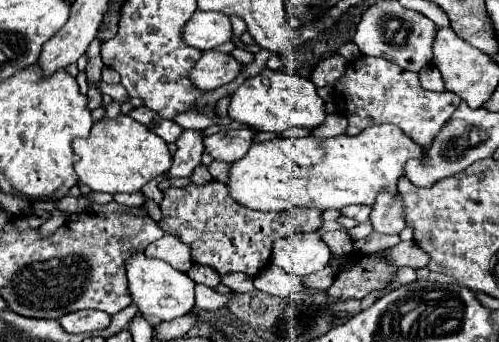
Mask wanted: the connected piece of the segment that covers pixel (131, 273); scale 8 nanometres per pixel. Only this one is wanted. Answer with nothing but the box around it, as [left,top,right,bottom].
[127,252,195,322]

